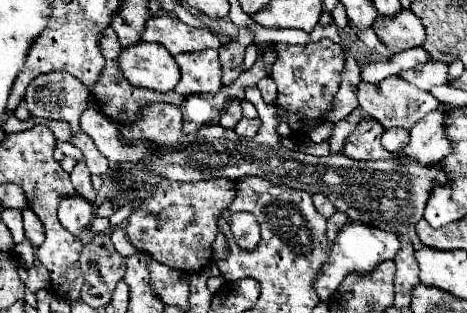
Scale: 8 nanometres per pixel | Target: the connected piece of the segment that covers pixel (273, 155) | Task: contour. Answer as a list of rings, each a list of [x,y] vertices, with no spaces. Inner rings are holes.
[[[247,87],[245,89],[247,99],[257,107],[261,129],[255,137],[241,137],[233,129],[221,127],[219,123],[205,125],[199,133],[193,145],[189,145],[183,151],[177,153],[157,153],[155,149],[149,149],[145,143],[127,145],[117,133],[117,125],[103,117],[93,101],[87,101],[85,111],[81,113],[79,127],[83,133],[87,133],[97,149],[113,163],[119,161],[131,161],[131,163],[143,163],[145,169],[151,175],[161,175],[171,181],[201,181],[209,177],[263,177],[271,181],[273,185],[287,185],[291,189],[303,189],[307,193],[325,193],[333,205],[347,213],[351,221],[359,221],[365,225],[379,227],[383,231],[391,231],[395,235],[407,235],[415,249],[421,247],[421,241],[417,241],[415,225],[419,219],[423,219],[423,209],[429,197],[429,189],[433,183],[445,183],[445,173],[437,165],[417,165],[415,161],[355,161],[345,157],[343,153],[327,155],[327,157],[315,157],[301,151],[287,149],[281,143],[281,137],[275,131],[275,123],[279,123],[275,105],[267,105],[259,93],[259,89]]]

